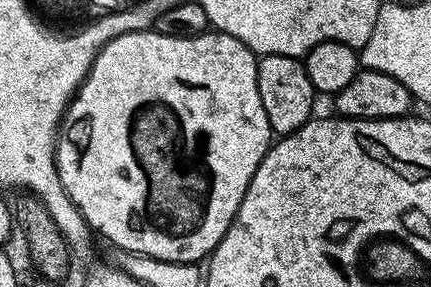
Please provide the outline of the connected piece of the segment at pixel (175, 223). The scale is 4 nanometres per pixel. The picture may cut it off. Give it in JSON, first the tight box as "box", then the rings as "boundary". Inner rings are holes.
{"box":[57,29,275,265],"boundary":[[[152,29],[123,33],[98,53],[87,77],[81,82],[80,89],[65,108],[57,133],[59,181],[63,181],[67,197],[71,197],[79,213],[89,222],[90,228],[96,234],[98,231],[103,238],[110,239],[114,248],[158,258],[159,261],[197,265],[208,260],[219,241],[223,241],[247,193],[247,185],[251,185],[251,177],[255,177],[255,169],[259,169],[263,157],[269,152],[275,139],[267,121],[267,113],[263,110],[263,101],[259,101],[257,61],[258,56],[247,45],[243,45],[243,41],[216,29],[207,30],[195,37],[171,37]]]}

